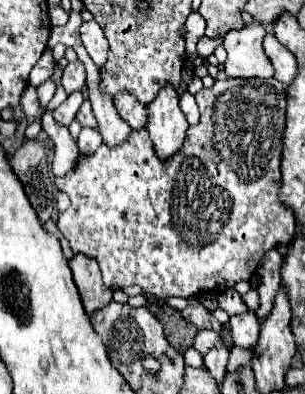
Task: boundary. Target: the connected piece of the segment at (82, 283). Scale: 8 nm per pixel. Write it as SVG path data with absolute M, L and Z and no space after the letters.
M77 253L69 261L69 267L73 271L73 281L79 289L83 307L89 315L113 301L113 291L103 285L99 263L93 257Z

